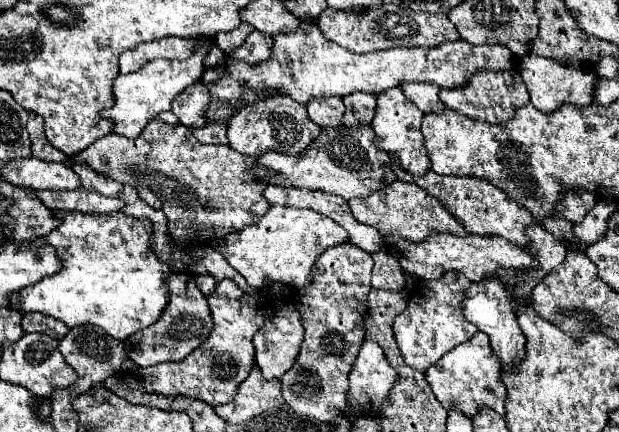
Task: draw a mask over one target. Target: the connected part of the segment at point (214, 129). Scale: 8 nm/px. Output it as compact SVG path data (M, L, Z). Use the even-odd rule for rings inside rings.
M203 126L199 130L193 130L193 136L201 142L201 144L227 144L227 136L225 136L225 130L223 126Z

